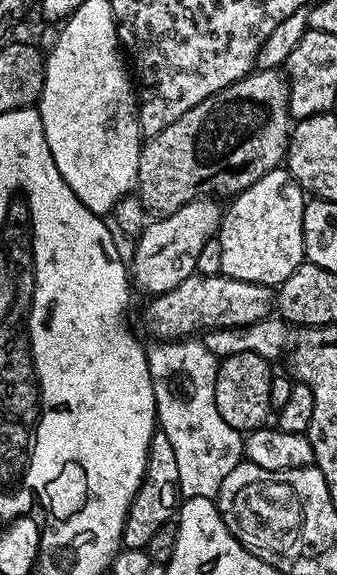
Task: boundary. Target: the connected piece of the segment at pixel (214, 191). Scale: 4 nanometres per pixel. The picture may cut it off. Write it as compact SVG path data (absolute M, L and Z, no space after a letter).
M252 70L244 79L237 80L233 85L229 85L225 89L221 89L215 95L211 95L205 101L201 101L193 109L189 109L189 113L185 113L181 117L177 117L177 121L173 121L173 125L169 125L165 129L161 129L161 133L150 136L142 144L139 153L139 178L137 180L137 195L139 191L139 203L143 207L139 207L139 203L135 197L128 197L122 203L117 203L113 212L117 224L121 225L125 233L131 236L138 236L148 223L154 223L156 219L163 219L167 215L171 215L177 209L181 209L189 201L200 197L220 197L219 195L227 195L226 197L234 197L240 191L244 191L249 185L253 185L262 175L276 170L286 160L287 147L291 143L291 128L293 120L291 118L291 110L289 109L289 85L287 84L287 76L282 70L273 71Z

